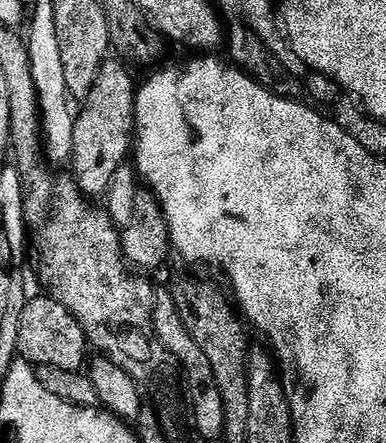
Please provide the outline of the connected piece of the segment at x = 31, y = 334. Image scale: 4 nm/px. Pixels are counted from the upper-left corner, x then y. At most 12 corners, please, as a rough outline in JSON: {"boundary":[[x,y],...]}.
{"boundary":[[47,294],[26,299],[17,354],[81,372],[85,328]]}

